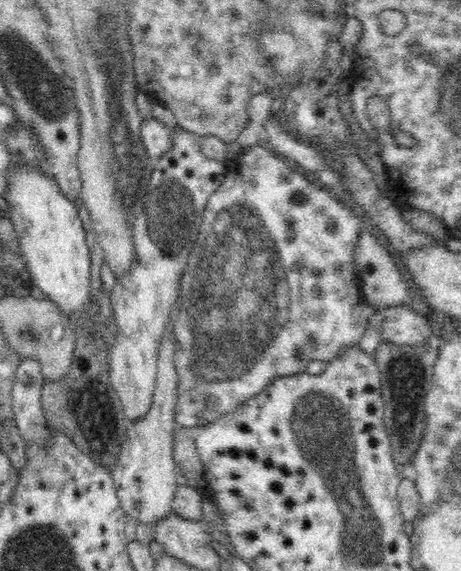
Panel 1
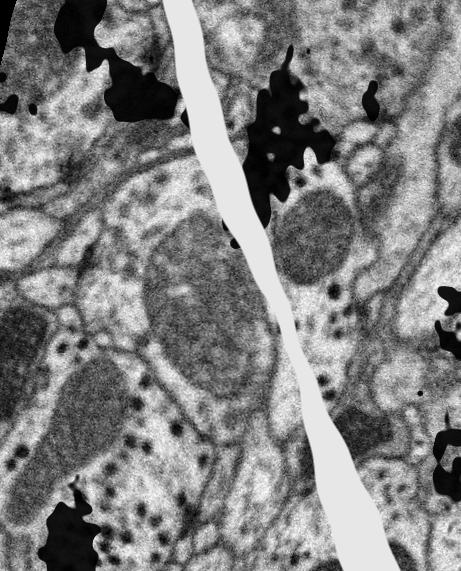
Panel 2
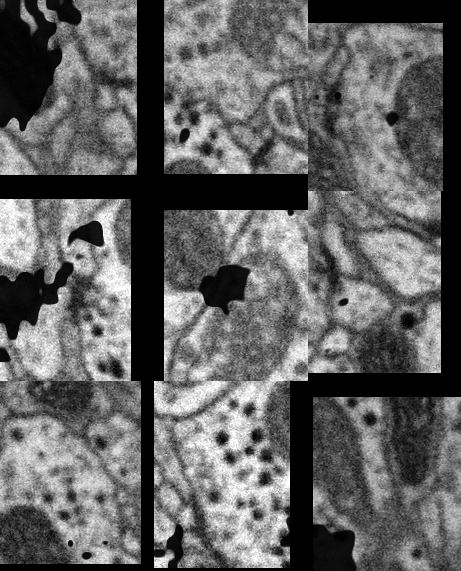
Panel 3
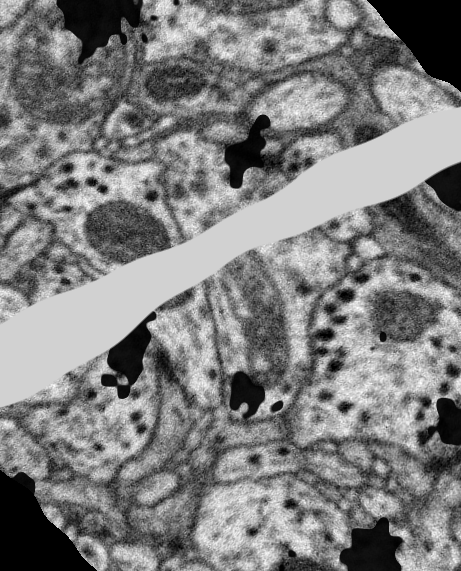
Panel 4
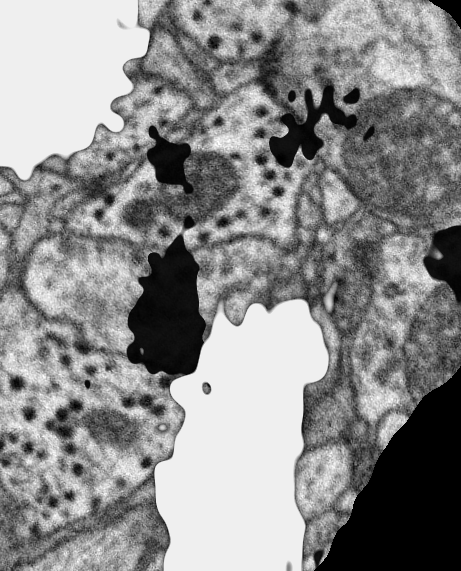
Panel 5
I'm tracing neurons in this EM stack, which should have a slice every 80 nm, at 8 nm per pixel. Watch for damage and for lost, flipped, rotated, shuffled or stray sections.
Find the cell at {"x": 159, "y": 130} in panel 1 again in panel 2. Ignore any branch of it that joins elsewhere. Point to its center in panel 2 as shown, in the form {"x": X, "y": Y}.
{"x": 370, "y": 159}

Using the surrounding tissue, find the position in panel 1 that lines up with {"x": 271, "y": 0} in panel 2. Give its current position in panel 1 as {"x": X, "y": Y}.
{"x": 265, "y": 13}

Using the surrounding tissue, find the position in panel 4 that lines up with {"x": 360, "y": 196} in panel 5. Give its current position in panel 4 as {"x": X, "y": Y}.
{"x": 118, "y": 101}

